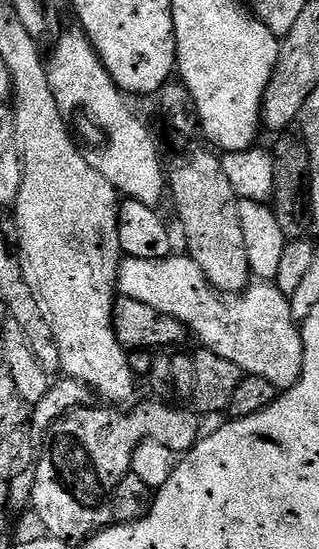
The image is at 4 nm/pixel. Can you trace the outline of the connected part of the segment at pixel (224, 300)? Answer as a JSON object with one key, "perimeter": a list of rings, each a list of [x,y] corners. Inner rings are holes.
{"perimeter":[[[169,256],[158,260],[138,260],[125,257],[120,264],[118,290],[123,297],[138,300],[154,308],[154,312],[166,312],[166,316],[174,316],[189,331],[192,330],[200,337],[199,345],[206,350],[213,350],[222,360],[230,360],[238,364],[245,374],[262,376],[276,386],[277,391],[283,392],[300,380],[300,360],[302,347],[300,331],[294,315],[291,301],[274,284],[260,280],[249,285],[247,290],[231,296],[225,296],[208,283],[208,277],[198,268],[198,264],[187,256]]]}

